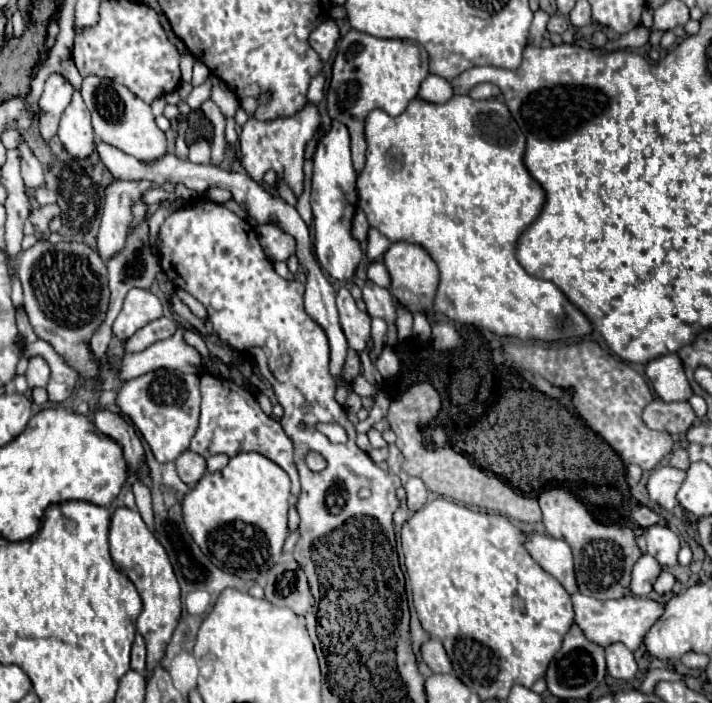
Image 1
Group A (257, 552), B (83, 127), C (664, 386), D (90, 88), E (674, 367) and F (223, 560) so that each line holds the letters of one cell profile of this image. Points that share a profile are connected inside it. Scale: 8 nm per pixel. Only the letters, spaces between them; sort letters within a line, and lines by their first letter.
A F
B
C E
D

